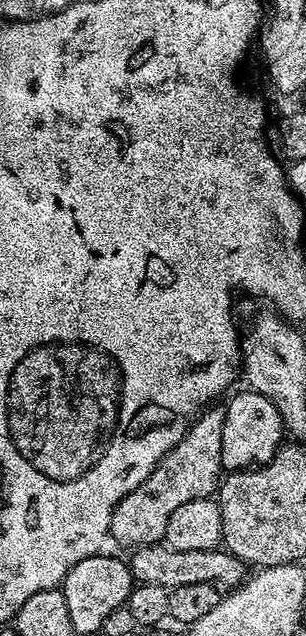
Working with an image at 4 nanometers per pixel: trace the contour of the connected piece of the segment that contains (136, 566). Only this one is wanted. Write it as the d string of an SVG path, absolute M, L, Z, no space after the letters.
M148 544L145 548L135 549L132 560L127 566L136 584L162 586L169 590L178 586L191 586L197 582L215 584L221 590L235 590L245 583L246 565L233 552L211 548L210 550L174 550L167 544Z

